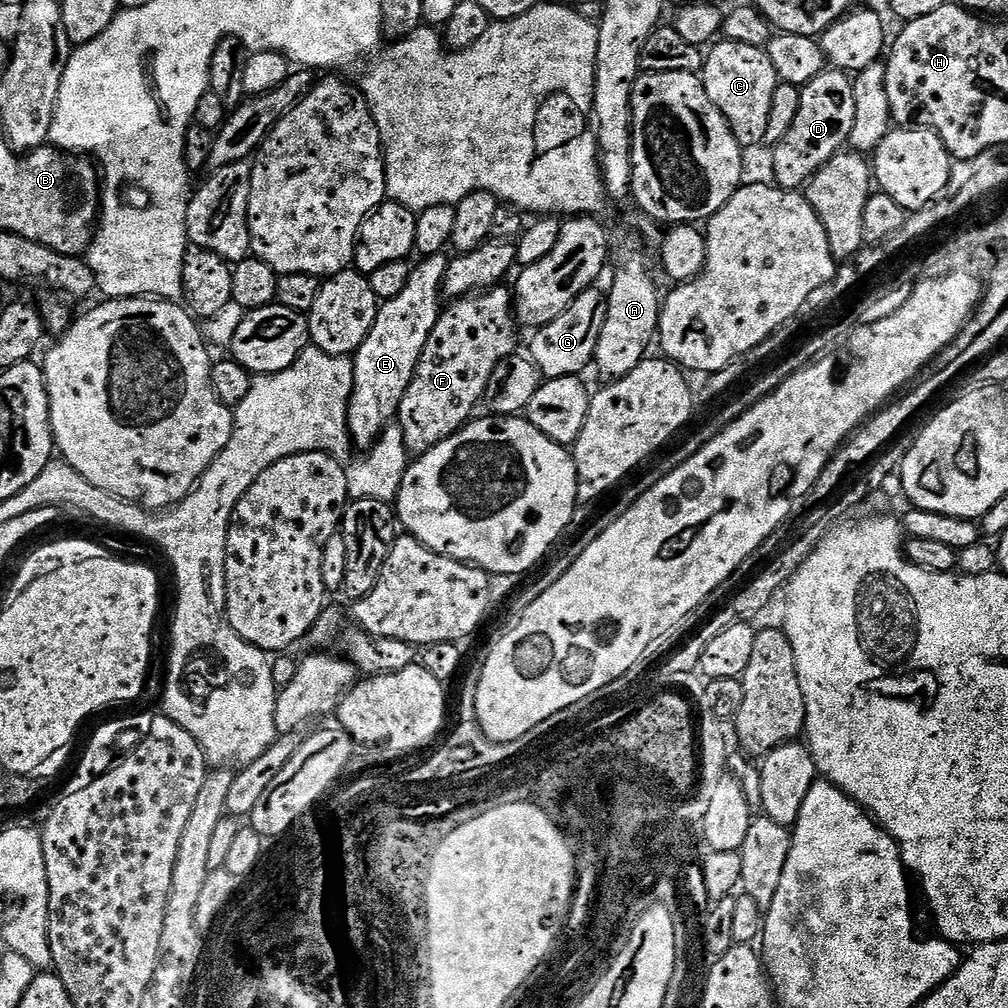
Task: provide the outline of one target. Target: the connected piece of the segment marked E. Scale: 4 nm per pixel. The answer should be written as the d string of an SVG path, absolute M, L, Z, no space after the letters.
M425 256L412 269L410 278L406 278L406 286L394 298L383 301L377 307L374 326L370 326L370 334L366 334L366 342L351 357L354 380L352 396L348 399L348 435L357 449L367 450L379 440L381 433L397 419L400 403L414 378L414 370L418 366L418 358L422 354L422 346L426 346L426 338L430 338L430 330L434 330L434 322L438 322L442 311L442 285L449 257Z

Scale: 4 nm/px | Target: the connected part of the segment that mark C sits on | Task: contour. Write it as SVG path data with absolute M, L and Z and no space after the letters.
M721 39L707 49L702 69L702 79L710 102L722 110L736 141L742 146L760 144L770 112L770 102L777 86L776 71L764 48L739 44Z

